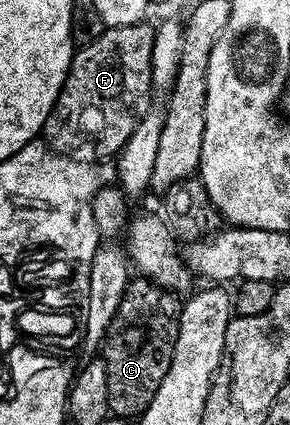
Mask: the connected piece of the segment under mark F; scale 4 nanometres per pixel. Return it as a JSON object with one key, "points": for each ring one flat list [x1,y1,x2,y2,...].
{"points":[[148,22,117,28,105,27,103,34,94,42,90,42,90,46,75,49,72,68,58,94,54,110,44,123,42,136,47,147,57,154,80,154,84,148,85,136,86,139,92,140,98,155,112,158,119,153,130,136,134,134,140,120,153,107,152,56,155,37,155,27,148,25]]}

